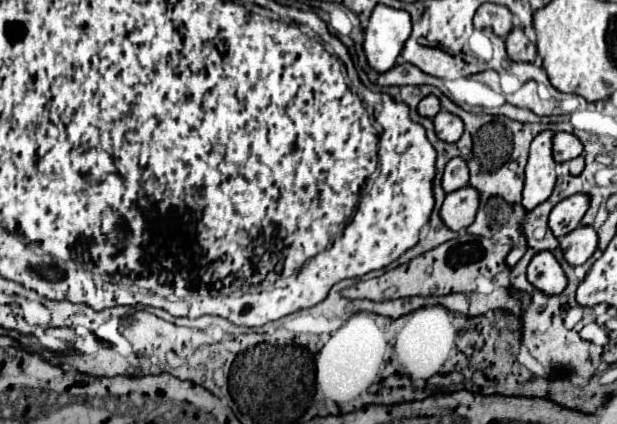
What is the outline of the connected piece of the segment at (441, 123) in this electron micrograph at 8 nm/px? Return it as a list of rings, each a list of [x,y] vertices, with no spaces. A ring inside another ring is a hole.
[[[442,110],[434,116],[434,128],[436,128],[436,134],[440,140],[458,142],[462,132],[464,132],[464,122],[462,122],[462,118]]]

